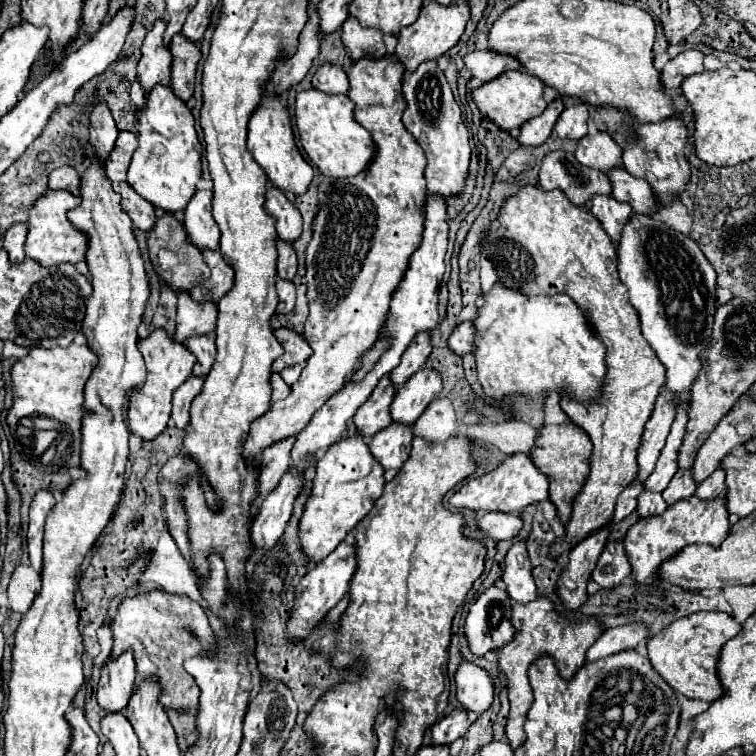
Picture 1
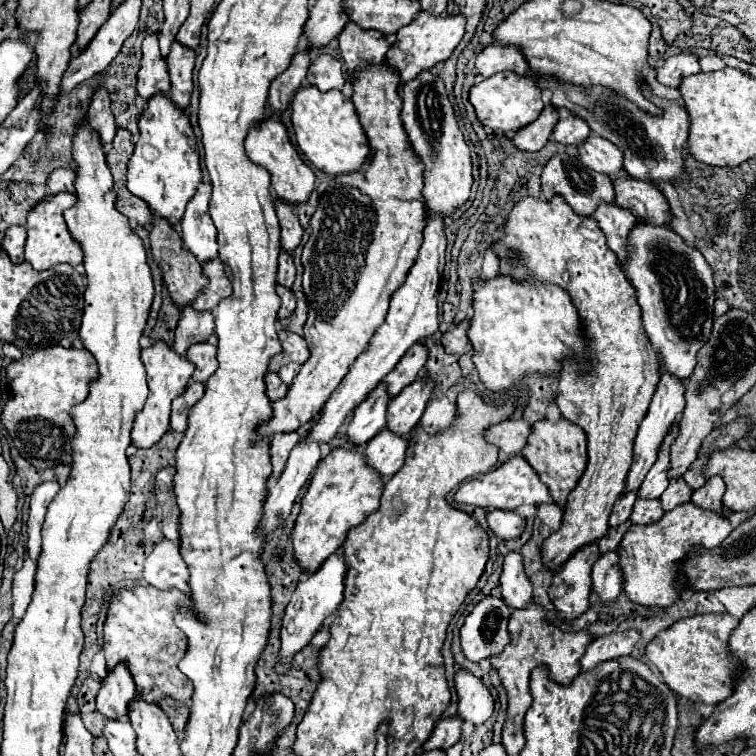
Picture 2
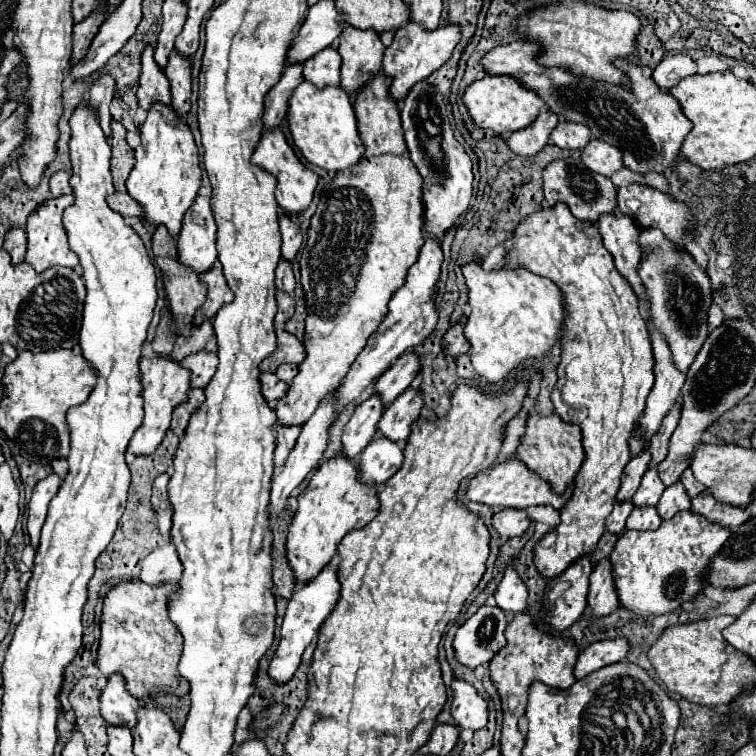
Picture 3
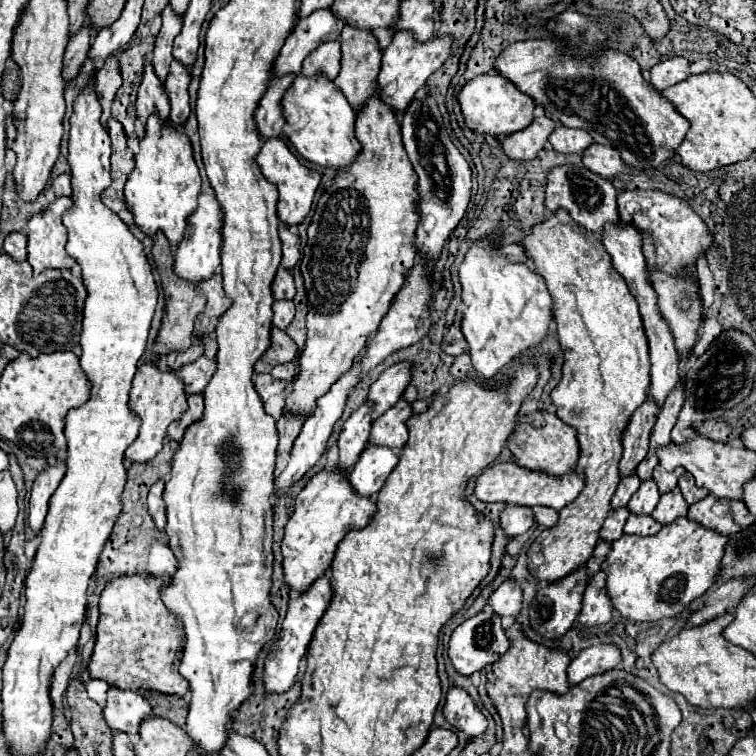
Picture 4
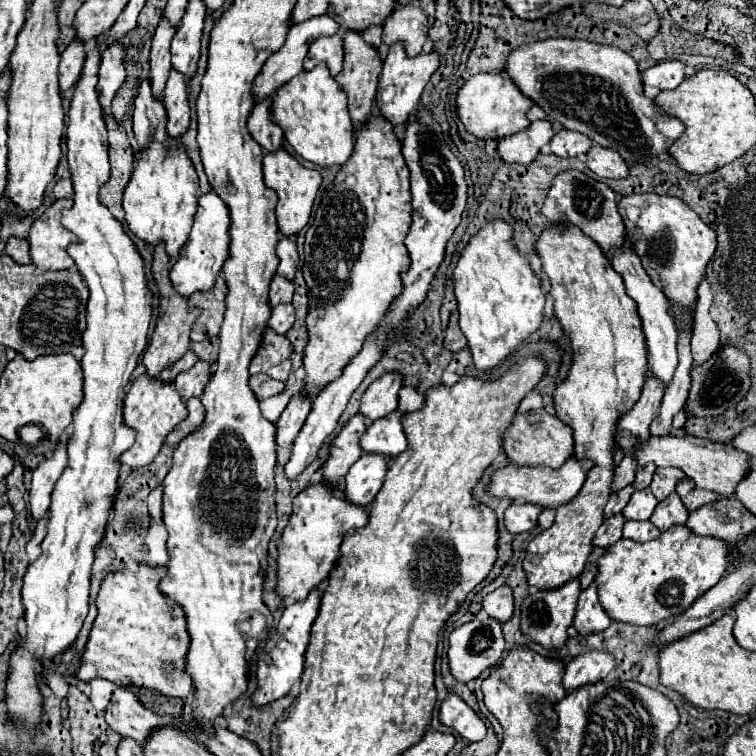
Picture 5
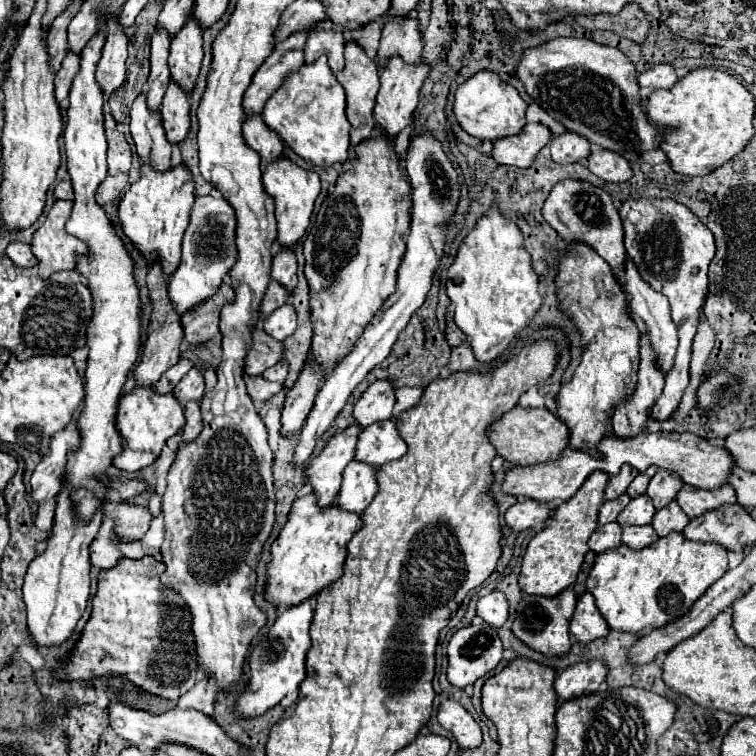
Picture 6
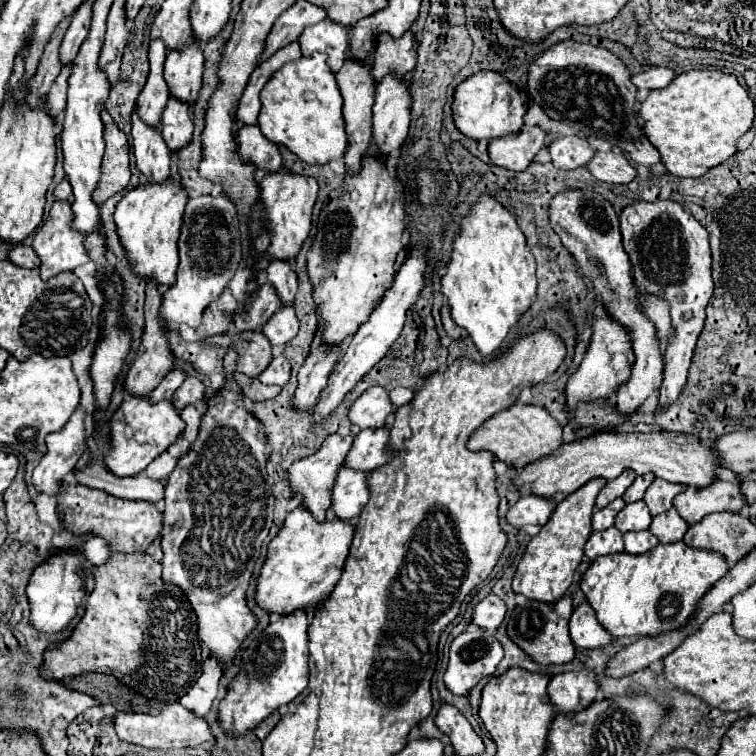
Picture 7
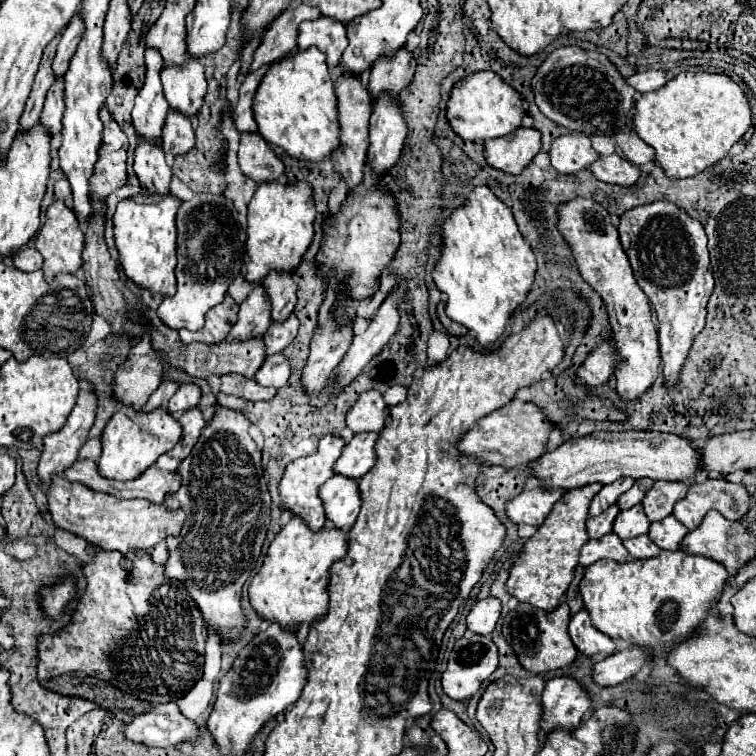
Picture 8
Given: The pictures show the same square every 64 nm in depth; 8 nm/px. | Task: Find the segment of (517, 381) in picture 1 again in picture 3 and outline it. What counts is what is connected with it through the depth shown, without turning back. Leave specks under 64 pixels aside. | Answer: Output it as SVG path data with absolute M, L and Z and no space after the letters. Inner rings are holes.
M480 260L462 266L462 274L468 286L468 304L472 308L464 324L464 334L472 346L472 366L482 378L500 382L526 358L544 356L556 340L560 340L564 308L558 286L550 280L532 274L522 266L486 272L482 270Z

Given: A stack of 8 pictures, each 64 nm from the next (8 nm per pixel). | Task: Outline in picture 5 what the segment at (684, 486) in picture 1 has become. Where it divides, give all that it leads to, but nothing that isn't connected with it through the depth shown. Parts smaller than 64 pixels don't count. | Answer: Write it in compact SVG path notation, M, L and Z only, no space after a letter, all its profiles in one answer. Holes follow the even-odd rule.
M674 492L674 494L668 496L662 504L656 506L650 522L652 522L660 532L666 532L666 530L672 528L672 526L682 526L682 524L686 524L686 518L688 518L688 512L686 512L686 508L682 506L682 500L678 500L678 494Z

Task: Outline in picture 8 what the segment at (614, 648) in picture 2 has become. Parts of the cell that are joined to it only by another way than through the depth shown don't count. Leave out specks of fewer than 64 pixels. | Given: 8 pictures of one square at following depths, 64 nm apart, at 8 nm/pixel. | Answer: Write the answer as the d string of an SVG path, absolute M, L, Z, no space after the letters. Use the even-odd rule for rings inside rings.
M552 678L542 692L542 716L540 716L540 740L556 728L574 730L580 726L582 716L592 708L586 690L572 678Z

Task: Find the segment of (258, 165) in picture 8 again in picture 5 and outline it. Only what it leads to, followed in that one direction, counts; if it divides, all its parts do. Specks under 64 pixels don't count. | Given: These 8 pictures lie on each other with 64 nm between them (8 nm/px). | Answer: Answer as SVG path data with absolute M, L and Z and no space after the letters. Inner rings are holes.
M270 100L256 104L248 118L248 132L264 152L276 152L282 146L282 130L270 120Z

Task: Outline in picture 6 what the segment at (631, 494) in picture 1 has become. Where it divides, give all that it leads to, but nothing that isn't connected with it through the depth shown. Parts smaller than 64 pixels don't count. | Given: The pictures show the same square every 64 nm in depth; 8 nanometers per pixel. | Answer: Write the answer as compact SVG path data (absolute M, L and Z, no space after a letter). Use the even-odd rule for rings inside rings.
M610 522L610 524L606 524L606 528L598 528L590 536L588 546L594 554L600 554L600 552L612 550L612 548L618 548L622 544L620 536L622 536L622 528L618 528L616 522Z

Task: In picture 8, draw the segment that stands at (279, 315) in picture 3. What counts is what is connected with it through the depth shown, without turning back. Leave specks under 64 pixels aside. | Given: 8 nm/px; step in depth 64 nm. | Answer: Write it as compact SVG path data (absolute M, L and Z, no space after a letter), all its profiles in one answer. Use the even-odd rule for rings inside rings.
M292 314L286 322L282 324L270 324L270 328L264 334L264 344L266 344L266 354L278 354L286 346L292 344L298 332L298 318Z

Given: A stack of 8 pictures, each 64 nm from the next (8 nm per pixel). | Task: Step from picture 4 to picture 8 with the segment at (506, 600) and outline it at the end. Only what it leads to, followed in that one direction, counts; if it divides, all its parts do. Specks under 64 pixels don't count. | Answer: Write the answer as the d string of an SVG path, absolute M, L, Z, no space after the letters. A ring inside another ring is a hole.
M492 596L478 600L466 616L466 628L474 634L488 636L500 618L500 610L502 610L500 600L492 598Z

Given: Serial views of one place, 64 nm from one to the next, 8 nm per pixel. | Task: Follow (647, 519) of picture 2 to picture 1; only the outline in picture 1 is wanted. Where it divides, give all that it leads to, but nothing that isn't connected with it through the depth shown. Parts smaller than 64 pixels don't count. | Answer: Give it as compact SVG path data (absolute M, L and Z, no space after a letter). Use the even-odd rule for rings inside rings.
M642 492L642 494L638 496L636 512L638 512L640 518L658 516L658 514L662 514L666 508L668 508L668 504L662 500L662 494L660 494L660 492Z

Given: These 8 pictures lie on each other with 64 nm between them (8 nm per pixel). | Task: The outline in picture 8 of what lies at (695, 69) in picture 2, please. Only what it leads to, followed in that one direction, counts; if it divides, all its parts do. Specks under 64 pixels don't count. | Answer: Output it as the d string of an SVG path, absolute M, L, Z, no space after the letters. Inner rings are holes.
M646 70L646 72L636 72L626 78L626 84L632 86L638 92L652 92L658 90L666 84L666 74L662 70Z

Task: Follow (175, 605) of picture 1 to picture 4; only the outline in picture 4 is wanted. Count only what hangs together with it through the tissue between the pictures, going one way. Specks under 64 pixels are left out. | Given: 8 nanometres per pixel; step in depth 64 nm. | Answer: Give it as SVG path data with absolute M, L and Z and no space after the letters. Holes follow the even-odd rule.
M132 574L132 576L112 578L106 584L106 588L100 594L100 620L96 626L96 644L92 650L92 658L88 662L88 674L90 678L102 678L110 686L116 686L122 690L156 690L156 692L150 692L148 696L146 692L140 692L150 702L152 712L156 716L168 718L178 726L184 726L186 714L188 714L188 702L186 698L178 698L178 696L184 696L190 690L190 684L186 684L186 678L180 676L178 666L180 666L186 636L180 626L180 620L164 606L160 598L160 590L168 580L170 576Z

